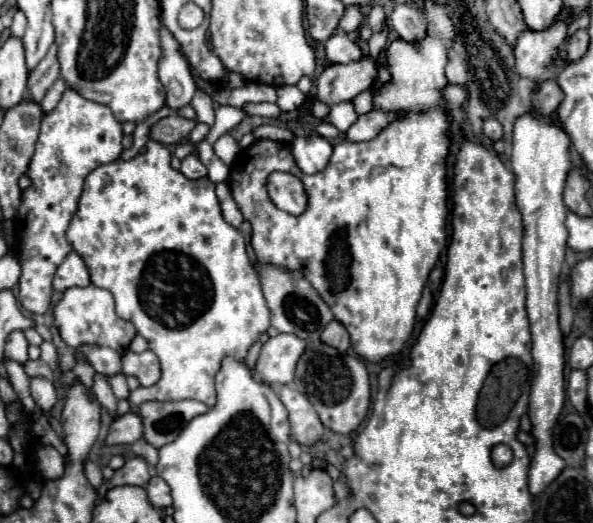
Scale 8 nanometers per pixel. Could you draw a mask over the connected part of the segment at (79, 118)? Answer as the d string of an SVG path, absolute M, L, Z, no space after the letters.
M68 88L58 106L42 118L36 154L26 172L32 178L32 186L22 192L22 204L18 208L20 220L16 220L16 256L22 266L18 300L26 310L36 314L48 310L52 276L72 250L66 240L66 228L76 212L84 178L94 168L118 160L120 154L122 124L112 116L108 106L90 102L72 88Z

